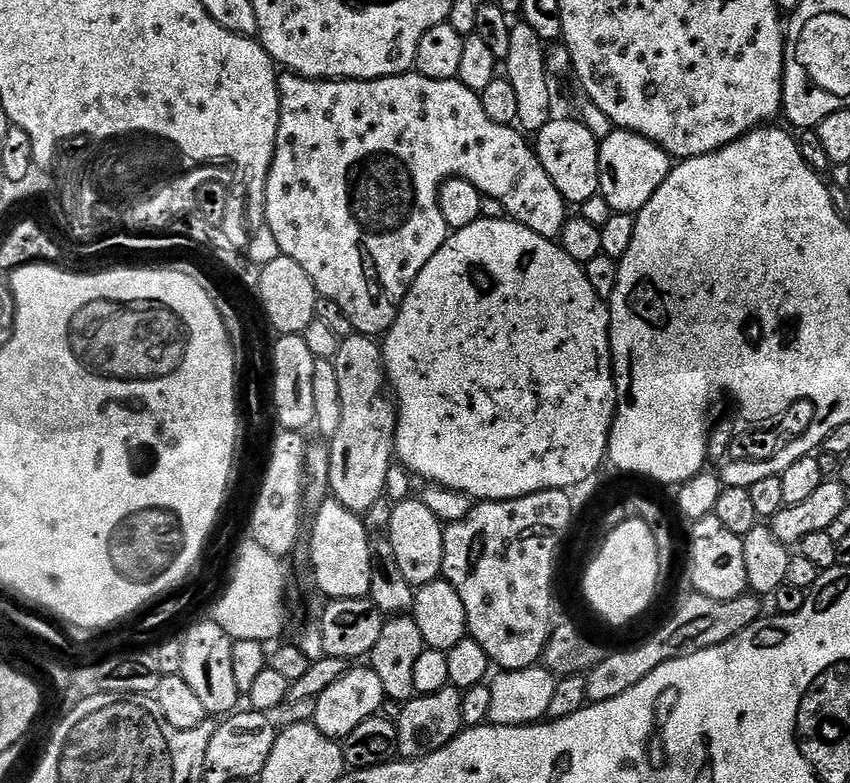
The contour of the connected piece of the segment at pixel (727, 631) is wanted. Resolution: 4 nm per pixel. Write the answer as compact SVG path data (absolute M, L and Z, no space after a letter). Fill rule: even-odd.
M688 594L680 604L680 609L657 630L653 636L645 638L641 644L633 648L624 648L621 652L609 651L598 666L594 666L586 676L586 694L593 704L610 702L610 698L618 698L618 694L626 694L630 686L638 686L646 674L654 674L658 666L670 662L679 656L688 656L691 652L706 650L710 646L718 646L730 638L737 636L746 626L761 619L761 597L745 594L729 600L715 600L699 594Z

